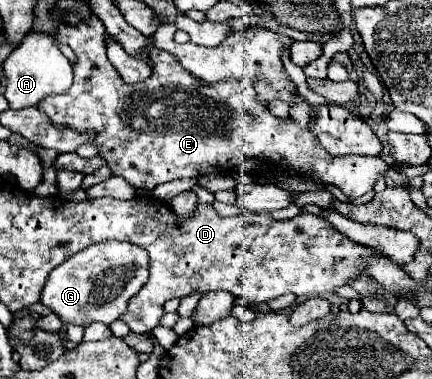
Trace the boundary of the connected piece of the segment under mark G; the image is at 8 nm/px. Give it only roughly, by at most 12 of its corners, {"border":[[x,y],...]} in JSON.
{"border":[[102,241],[40,293],[62,323],[110,325],[146,283],[148,253]]}

